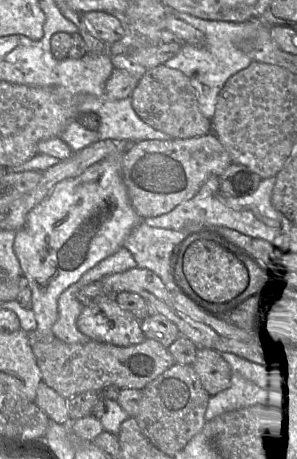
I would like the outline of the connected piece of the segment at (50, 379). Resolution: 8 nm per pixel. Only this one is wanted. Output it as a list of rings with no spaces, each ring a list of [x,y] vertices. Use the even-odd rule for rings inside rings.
[[[36,330],[27,335],[42,382],[65,399],[86,391],[99,391],[107,385],[142,391],[175,364],[167,348],[148,338],[136,345],[120,347],[97,341],[69,344],[55,338],[52,333],[42,336]]]

